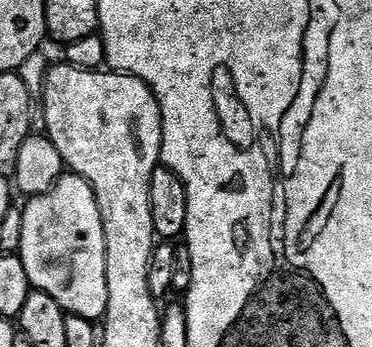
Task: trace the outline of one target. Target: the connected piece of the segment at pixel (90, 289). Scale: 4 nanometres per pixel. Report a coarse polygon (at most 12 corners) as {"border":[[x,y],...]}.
{"border":[[65,173],[23,204],[19,256],[68,315],[108,312],[94,189]]}

